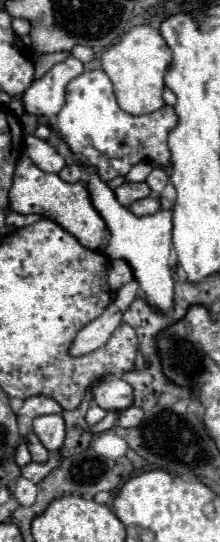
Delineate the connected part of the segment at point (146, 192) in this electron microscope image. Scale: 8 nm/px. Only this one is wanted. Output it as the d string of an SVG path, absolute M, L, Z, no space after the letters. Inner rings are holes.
M124 182L122 186L118 186L114 190L114 194L122 206L130 206L136 200L148 198L152 194L152 190L148 188L146 182Z

